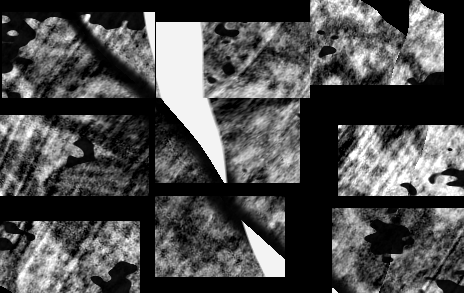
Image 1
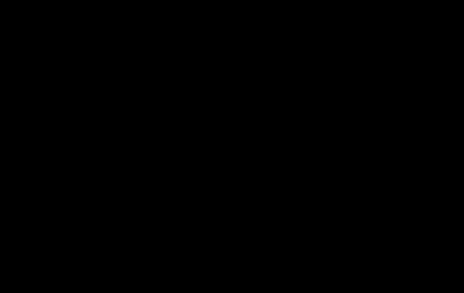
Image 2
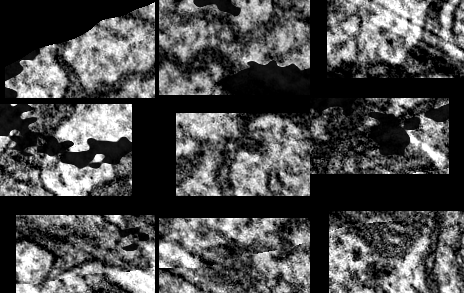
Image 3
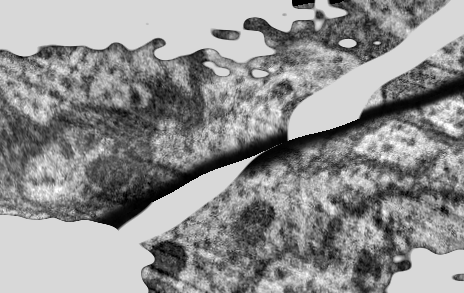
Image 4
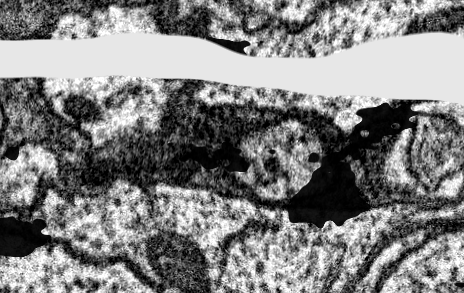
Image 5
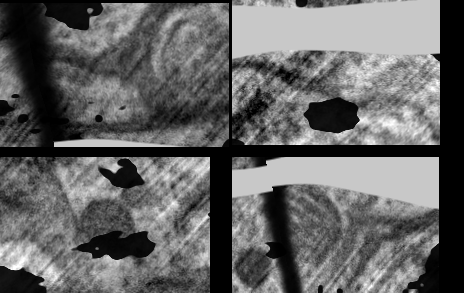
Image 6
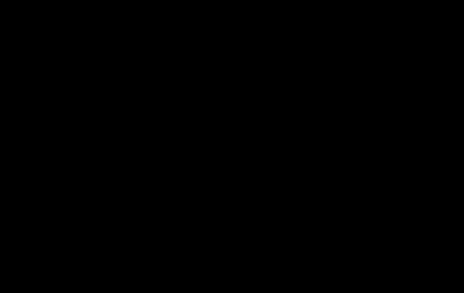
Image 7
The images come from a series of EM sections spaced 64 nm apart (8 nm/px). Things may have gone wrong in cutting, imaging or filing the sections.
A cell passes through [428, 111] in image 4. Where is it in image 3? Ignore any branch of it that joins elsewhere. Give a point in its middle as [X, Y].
[31, 264]

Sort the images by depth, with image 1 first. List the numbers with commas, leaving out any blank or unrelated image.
1, 3, 6, 4, 5

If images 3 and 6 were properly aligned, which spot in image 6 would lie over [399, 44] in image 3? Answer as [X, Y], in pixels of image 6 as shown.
[104, 33]

